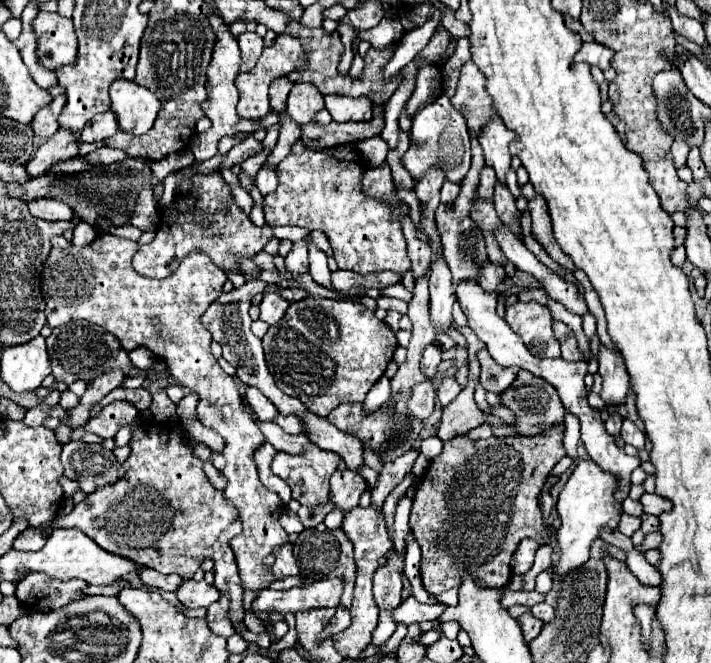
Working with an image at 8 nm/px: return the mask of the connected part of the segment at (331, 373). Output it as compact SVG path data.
M323 298L291 302L287 316L283 316L277 324L269 326L267 334L263 336L265 360L277 388L281 388L287 396L301 400L311 412L319 416L329 416L329 412L343 402L363 402L371 386L385 374L387 364L393 360L395 348L397 338L387 328L387 324L379 320L373 310L351 300L341 302Z

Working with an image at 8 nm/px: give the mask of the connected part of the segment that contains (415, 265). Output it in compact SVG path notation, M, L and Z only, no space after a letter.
M409 216L403 218L403 234L407 238L407 250L409 250L409 258L411 258L411 270L413 270L413 278L417 280L419 276L425 276L431 264L431 246L417 240L415 236L415 228Z

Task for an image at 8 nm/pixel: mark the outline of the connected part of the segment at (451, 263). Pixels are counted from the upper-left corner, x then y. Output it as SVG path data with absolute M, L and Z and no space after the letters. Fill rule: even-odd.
M470 133L471 141L471 167L461 182L461 190L459 196L455 198L453 204L439 204L437 212L435 212L435 220L437 220L437 228L441 234L441 242L443 242L443 258L453 274L453 286L457 286L457 282L461 278L471 278L477 280L477 272L479 272L479 262L487 260L487 250L485 250L485 238L481 234L481 230L477 228L477 224L469 218L469 210L471 210L471 198L475 188L479 184L480 172L485 165L483 150L478 142L478 138Z

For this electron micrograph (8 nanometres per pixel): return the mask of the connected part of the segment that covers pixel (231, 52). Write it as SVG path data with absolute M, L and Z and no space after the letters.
M209 16L209 22L215 32L215 48L211 62L207 66L207 100L201 104L205 116L211 120L211 128L203 134L197 134L191 140L191 152L195 158L213 158L217 154L217 142L225 136L235 136L237 132L233 130L235 122L239 120L237 116L237 102L239 102L239 92L235 86L235 78L239 74L239 64L241 64L241 54L239 54L239 44L237 38L229 32L227 22L221 16Z

